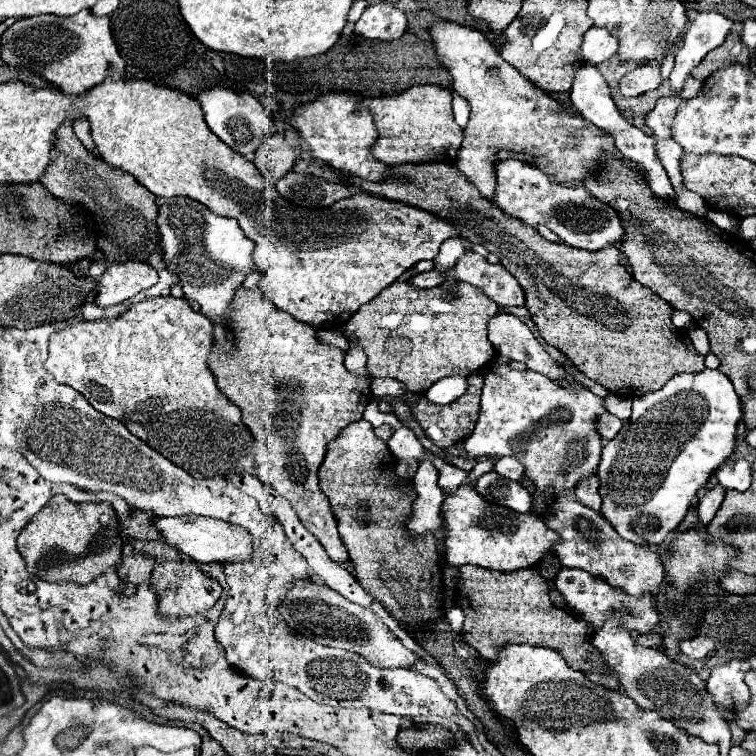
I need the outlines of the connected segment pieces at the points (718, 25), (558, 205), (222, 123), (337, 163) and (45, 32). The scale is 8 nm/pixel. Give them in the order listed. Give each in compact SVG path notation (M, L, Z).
M701 12L683 36L683 48L675 56L675 68L669 76L669 86L679 92L689 72L719 44L723 44L733 22L719 12Z
M511 158L497 164L497 190L491 202L505 214L523 220L529 226L545 224L573 248L597 252L607 246L619 246L625 238L625 228L617 210L591 196L583 186L557 184L543 170L521 160Z
M213 88L197 96L197 100L203 106L205 122L211 128L211 132L241 156L253 154L261 146L261 142L265 140L265 136L269 134L273 126L273 120L267 114L265 106L251 94L235 94L225 88Z
M331 92L311 104L299 106L295 110L293 126L297 128L297 132L305 140L307 148L311 150L313 160L317 160L319 164L331 166L337 172L355 174L363 180L379 182L389 176L391 166L379 164L379 160L375 160L369 152L371 144L377 138L377 130L375 130L375 124L373 124L373 118L369 116L369 112L357 108L359 100L361 100L361 96Z
M81 10L69 18L43 14L17 20L1 38L1 58L9 66L23 66L47 78L71 96L83 96L103 80L121 78L125 72L125 60L113 40L109 16L93 16L91 10Z

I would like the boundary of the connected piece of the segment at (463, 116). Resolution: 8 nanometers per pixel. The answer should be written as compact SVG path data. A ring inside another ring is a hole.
M453 90L453 112L455 112L455 120L461 128L465 128L467 120L469 120L469 114L471 114L471 108L469 104L465 102L465 98L461 98L455 90Z

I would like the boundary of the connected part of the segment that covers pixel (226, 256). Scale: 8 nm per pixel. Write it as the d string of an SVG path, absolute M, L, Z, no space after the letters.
M183 196L161 200L157 226L161 232L161 250L167 270L179 276L185 296L195 300L211 322L223 322L235 288L257 268L253 262L255 242L243 234L237 220L221 218L201 202Z

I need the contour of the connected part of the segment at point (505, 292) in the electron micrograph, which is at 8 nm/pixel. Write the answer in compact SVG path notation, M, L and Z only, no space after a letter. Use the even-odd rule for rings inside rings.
M465 250L453 270L447 272L451 280L463 280L481 288L499 306L523 306L525 298L517 280L503 268L491 266L483 256L473 250Z

